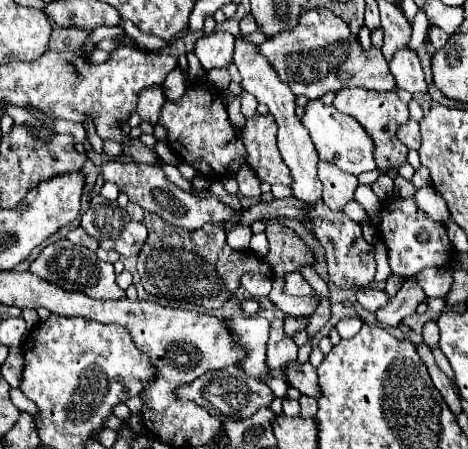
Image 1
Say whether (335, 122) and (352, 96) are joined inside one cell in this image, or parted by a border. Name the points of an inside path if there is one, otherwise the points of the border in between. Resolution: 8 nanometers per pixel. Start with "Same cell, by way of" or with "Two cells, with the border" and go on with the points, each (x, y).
Two cells, with the border (333, 104), (341, 113), (346, 113), (357, 119), (365, 128), (365, 131), (369, 133), (370, 138), (373, 138), (374, 158), (376, 159), (378, 169)

